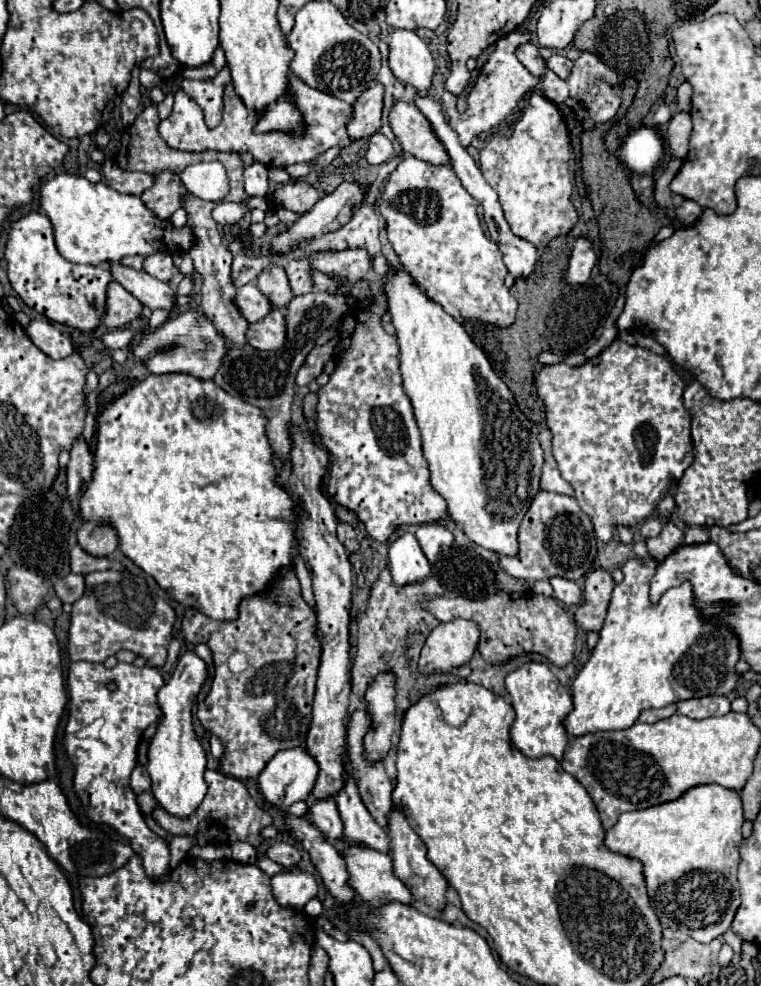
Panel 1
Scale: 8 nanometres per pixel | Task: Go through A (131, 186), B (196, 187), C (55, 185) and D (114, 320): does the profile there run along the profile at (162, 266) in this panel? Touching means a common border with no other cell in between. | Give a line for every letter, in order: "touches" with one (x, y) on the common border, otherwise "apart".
A: apart
B: apart
C: touches (159, 252)
D: apart

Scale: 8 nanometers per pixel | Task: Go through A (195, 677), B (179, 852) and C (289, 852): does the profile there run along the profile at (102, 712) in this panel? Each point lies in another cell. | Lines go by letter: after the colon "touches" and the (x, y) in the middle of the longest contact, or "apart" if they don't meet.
A: touches (156, 696)
B: touches (161, 839)
C: apart

